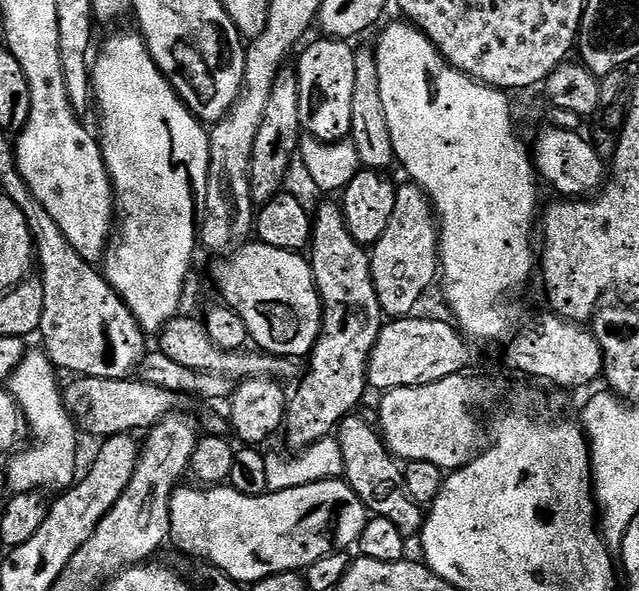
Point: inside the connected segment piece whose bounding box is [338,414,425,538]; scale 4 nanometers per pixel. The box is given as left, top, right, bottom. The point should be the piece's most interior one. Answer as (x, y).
(370, 469)

